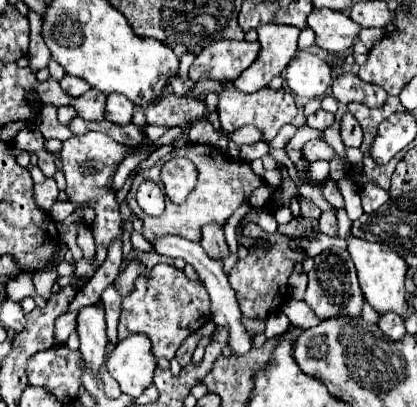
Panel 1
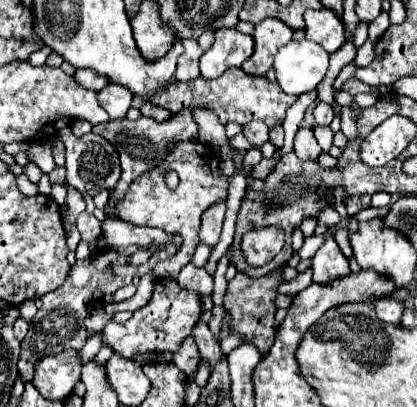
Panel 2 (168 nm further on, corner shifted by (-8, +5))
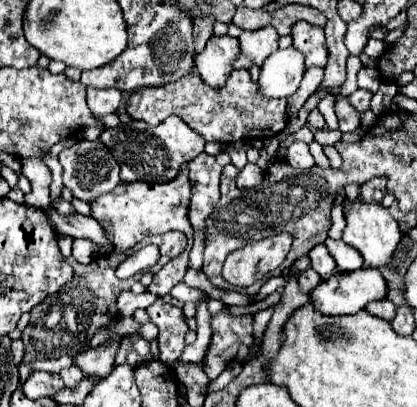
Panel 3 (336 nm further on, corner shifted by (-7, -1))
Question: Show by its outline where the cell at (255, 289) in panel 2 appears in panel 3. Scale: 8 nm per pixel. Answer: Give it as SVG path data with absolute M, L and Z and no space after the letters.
M227 306L213 316L211 328L213 338L207 348L207 354L201 362L203 372L209 376L209 380L217 380L217 376L233 362L237 356L237 348L241 344L253 346L253 316L231 316L227 314Z

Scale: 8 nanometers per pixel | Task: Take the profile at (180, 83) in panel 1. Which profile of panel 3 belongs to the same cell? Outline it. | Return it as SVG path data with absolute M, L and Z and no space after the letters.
M201 16L201 18L195 18L193 20L193 36L195 36L195 50L201 52L203 46L207 44L207 40L211 38L213 34L213 24L215 24L215 18L213 16Z

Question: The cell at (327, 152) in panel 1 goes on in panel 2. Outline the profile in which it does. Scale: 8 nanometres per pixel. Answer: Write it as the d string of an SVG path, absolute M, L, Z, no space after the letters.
M300 128L294 138L294 152L300 160L318 160L322 154L320 144L314 138L314 132L310 128Z

